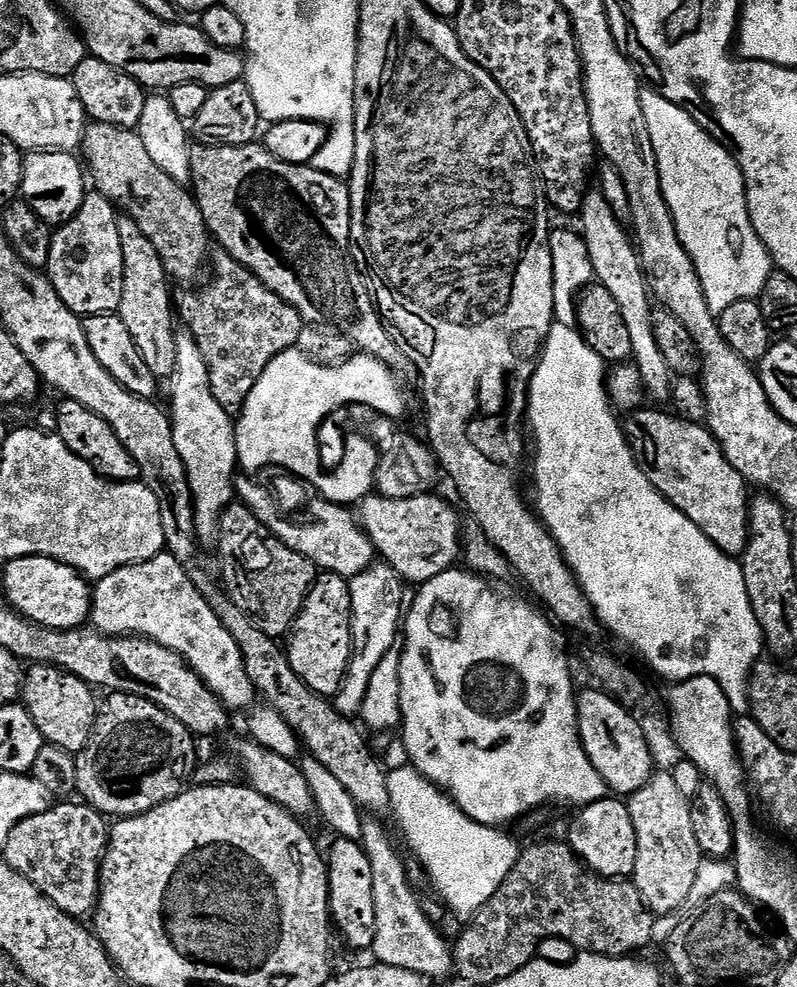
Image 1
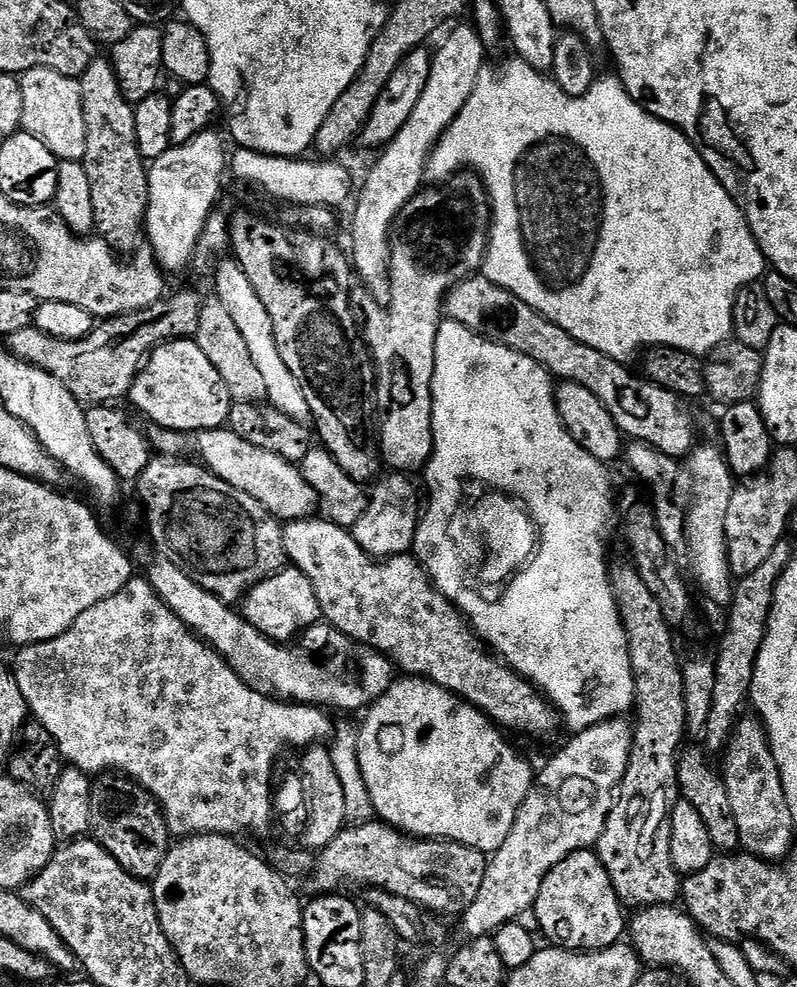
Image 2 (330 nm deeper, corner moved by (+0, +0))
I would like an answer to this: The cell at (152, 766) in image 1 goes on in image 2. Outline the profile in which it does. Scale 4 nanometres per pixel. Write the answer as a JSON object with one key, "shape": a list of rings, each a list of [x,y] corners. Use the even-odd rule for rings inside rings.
{"shape":[[[108,774],[103,777],[104,780],[101,784],[97,783],[94,788],[94,796],[98,801],[98,808],[100,804],[100,836],[105,850],[113,856],[114,859],[121,864],[131,876],[137,876],[138,879],[148,882],[153,879],[159,873],[160,867],[164,865],[164,861],[168,859],[168,853],[170,851],[170,843],[168,844],[168,836],[170,837],[170,829],[168,827],[167,820],[164,819],[164,809],[160,807],[160,801],[155,796],[151,796],[147,789],[143,788],[135,780],[123,775],[123,774]]]}

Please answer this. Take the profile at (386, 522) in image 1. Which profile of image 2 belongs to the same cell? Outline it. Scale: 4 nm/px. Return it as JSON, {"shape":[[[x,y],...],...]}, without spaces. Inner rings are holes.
{"shape":[[[227,427],[199,433],[195,440],[194,448],[200,451],[199,459],[207,471],[226,482],[230,488],[242,494],[250,494],[250,498],[257,500],[277,520],[307,520],[315,513],[312,511],[316,504],[318,508],[317,489],[308,483],[305,473],[295,463],[280,457],[278,453],[252,445]]]}

